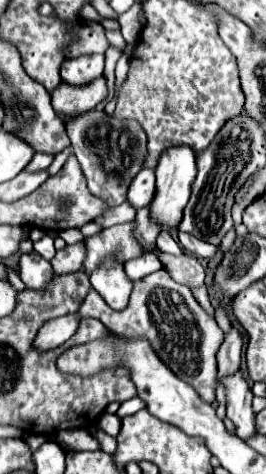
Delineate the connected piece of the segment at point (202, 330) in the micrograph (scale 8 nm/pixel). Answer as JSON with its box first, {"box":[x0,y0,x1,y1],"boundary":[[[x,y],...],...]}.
{"box":[34,269,224,403],"boundary":[[[164,269],[150,273],[140,281],[134,281],[130,303],[124,311],[110,309],[106,301],[92,289],[76,315],[66,315],[44,323],[44,327],[38,331],[34,339],[34,345],[40,349],[58,347],[60,343],[64,343],[74,335],[82,317],[100,319],[110,331],[114,331],[120,337],[146,339],[172,373],[176,373],[180,379],[186,379],[186,383],[190,383],[204,401],[208,403],[214,401],[216,351],[224,339],[222,329],[196,303],[190,289],[172,281],[172,277]]]}

